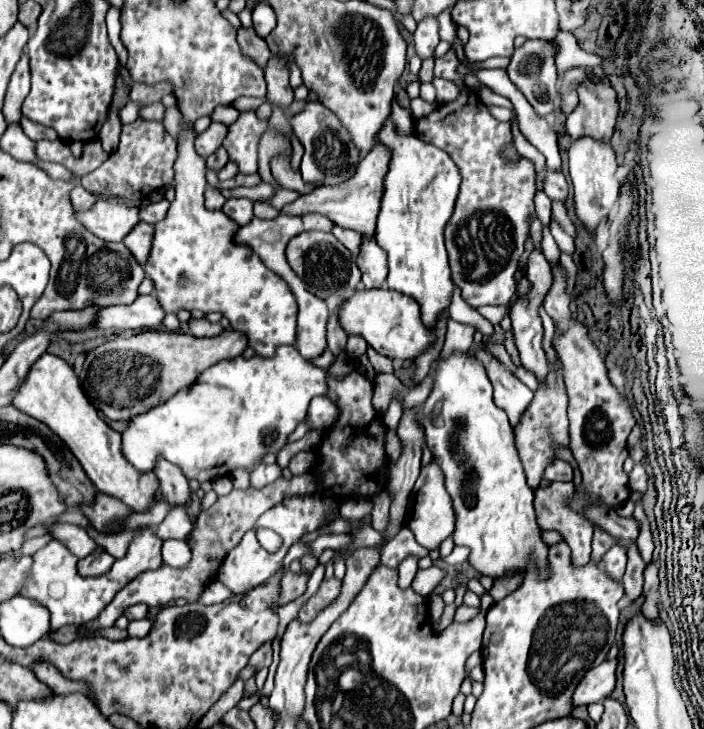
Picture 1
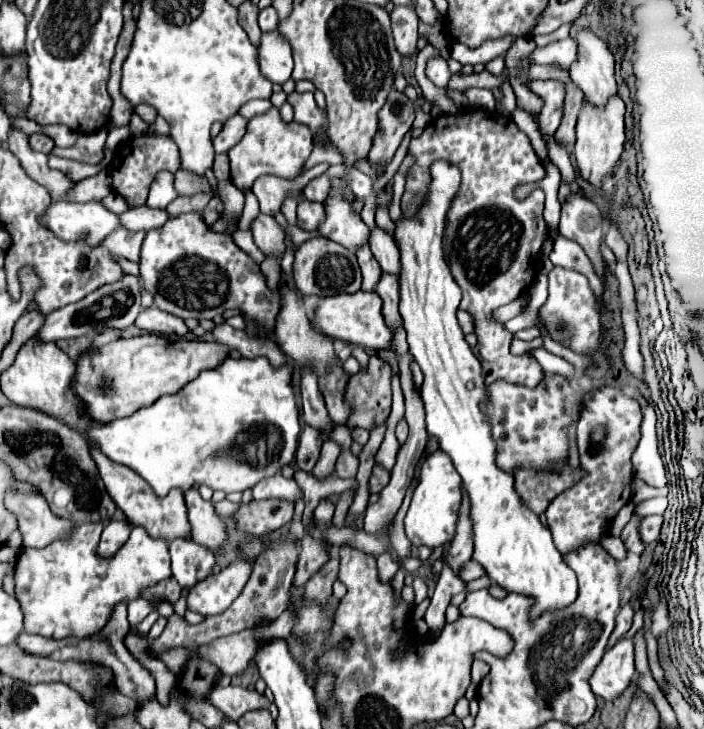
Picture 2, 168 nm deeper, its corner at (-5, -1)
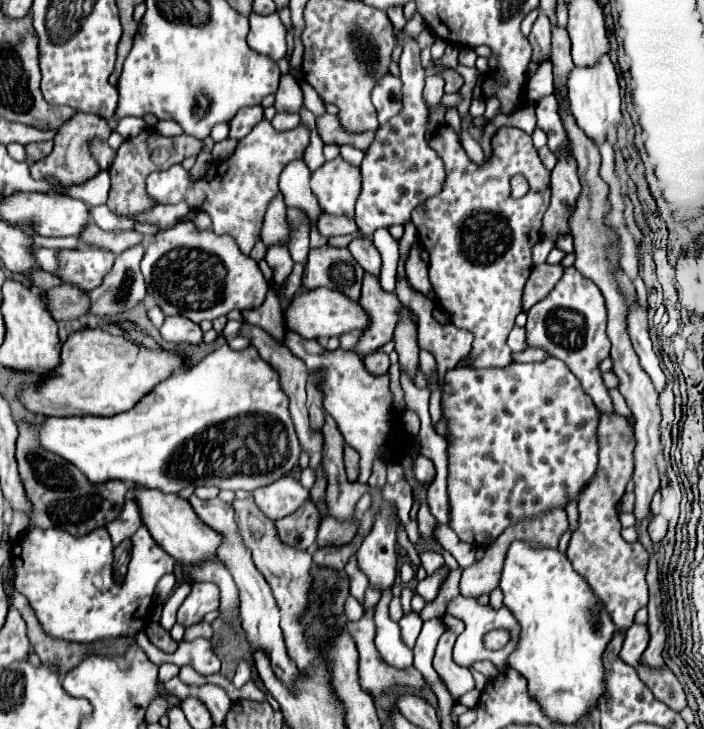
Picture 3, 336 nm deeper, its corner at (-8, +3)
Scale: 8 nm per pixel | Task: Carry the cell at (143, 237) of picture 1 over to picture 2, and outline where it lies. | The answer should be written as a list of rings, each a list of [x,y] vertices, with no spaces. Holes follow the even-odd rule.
[[[117,228],[117,232],[113,232],[113,234],[109,234],[105,238],[103,246],[109,248],[115,256],[121,256],[121,258],[127,258],[131,262],[137,262],[143,240],[145,240],[145,230],[131,232],[127,228]]]

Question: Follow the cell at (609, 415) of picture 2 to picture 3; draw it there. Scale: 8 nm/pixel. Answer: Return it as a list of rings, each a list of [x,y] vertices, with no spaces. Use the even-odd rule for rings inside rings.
[[[600,414],[598,424],[598,440],[600,440],[600,462],[596,476],[584,488],[578,500],[578,528],[570,538],[566,556],[572,562],[574,570],[580,572],[596,596],[608,608],[616,630],[624,636],[626,630],[634,624],[634,614],[648,604],[648,586],[646,586],[646,568],[648,568],[648,552],[644,552],[642,544],[628,544],[622,536],[622,524],[618,520],[618,502],[624,496],[626,484],[632,478],[634,470],[634,436],[628,420],[620,414]]]

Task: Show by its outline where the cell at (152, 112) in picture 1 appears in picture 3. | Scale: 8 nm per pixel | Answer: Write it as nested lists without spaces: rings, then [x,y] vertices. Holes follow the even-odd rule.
[[[124,118],[120,120],[120,124],[116,124],[116,132],[124,138],[130,138],[130,136],[138,136],[142,130],[144,130],[144,120],[142,118]]]

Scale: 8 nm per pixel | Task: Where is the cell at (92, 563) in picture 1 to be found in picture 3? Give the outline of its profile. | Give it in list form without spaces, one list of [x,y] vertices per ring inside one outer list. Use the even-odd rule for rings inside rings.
[[[128,498],[124,504],[124,512],[120,514],[120,520],[116,520],[116,524],[110,524],[108,532],[112,536],[112,542],[120,544],[124,538],[130,538],[140,526],[142,526],[140,508],[134,498]]]

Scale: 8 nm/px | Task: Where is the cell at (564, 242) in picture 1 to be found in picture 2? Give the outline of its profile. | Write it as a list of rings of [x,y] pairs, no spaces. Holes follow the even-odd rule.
[[[553,268],[549,272],[549,298],[541,306],[539,314],[545,318],[551,336],[567,344],[577,354],[591,354],[599,346],[599,312],[595,308],[595,296],[587,278],[571,268]]]

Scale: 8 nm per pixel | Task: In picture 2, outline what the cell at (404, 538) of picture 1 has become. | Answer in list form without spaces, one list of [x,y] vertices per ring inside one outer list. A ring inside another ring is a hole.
[[[381,554],[377,558],[377,566],[379,566],[379,576],[381,580],[391,580],[395,576],[395,572],[399,570],[399,564],[393,560],[393,556],[389,554]]]

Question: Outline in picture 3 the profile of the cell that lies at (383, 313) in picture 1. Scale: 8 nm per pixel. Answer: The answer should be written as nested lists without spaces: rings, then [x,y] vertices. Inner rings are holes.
[[[316,288],[316,290],[306,290],[296,294],[288,304],[288,308],[284,308],[282,320],[286,330],[292,328],[302,338],[316,338],[316,340],[340,336],[344,332],[360,330],[368,326],[368,316],[364,316],[364,310],[358,306],[358,302],[346,300],[344,294],[332,292],[328,288]]]

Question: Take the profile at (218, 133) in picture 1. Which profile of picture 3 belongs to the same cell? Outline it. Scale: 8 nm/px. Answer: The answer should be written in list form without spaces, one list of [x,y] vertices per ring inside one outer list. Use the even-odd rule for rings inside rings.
[[[262,106],[242,108],[242,110],[232,118],[232,122],[230,122],[230,138],[234,138],[234,140],[244,138],[262,118],[264,118]]]

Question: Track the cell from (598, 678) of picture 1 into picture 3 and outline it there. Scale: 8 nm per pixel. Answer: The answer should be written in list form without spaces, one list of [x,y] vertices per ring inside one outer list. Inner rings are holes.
[[[632,624],[632,628],[628,628],[626,632],[626,640],[622,646],[620,656],[624,658],[624,662],[636,666],[636,660],[642,658],[642,652],[646,650],[650,642],[650,632],[646,624]]]

